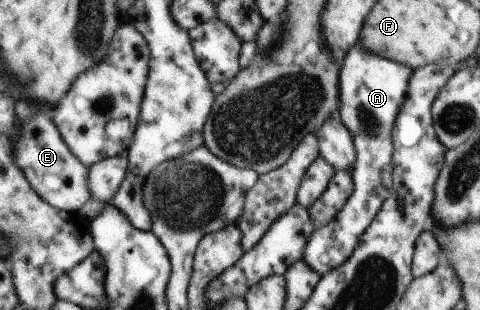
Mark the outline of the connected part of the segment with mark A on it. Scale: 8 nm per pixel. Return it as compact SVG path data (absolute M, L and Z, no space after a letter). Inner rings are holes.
M360 45L352 47L342 63L340 69L340 79L338 79L338 116L341 122L348 128L352 136L354 147L356 150L356 159L353 163L351 176L353 179L353 192L346 200L344 207L336 214L336 217L325 226L316 228L308 240L307 246L304 248L304 260L312 269L315 269L324 275L328 269L338 267L340 263L344 263L344 259L348 259L348 255L352 255L352 251L358 247L360 243L360 235L366 231L366 227L372 223L374 215L380 211L384 199L390 195L390 189L393 186L393 152L395 147L393 144L393 131L395 130L395 121L400 113L401 107L407 98L409 79L412 77L413 71L407 65L400 65L394 61L388 61L384 57L372 55L368 51L364 51Z

